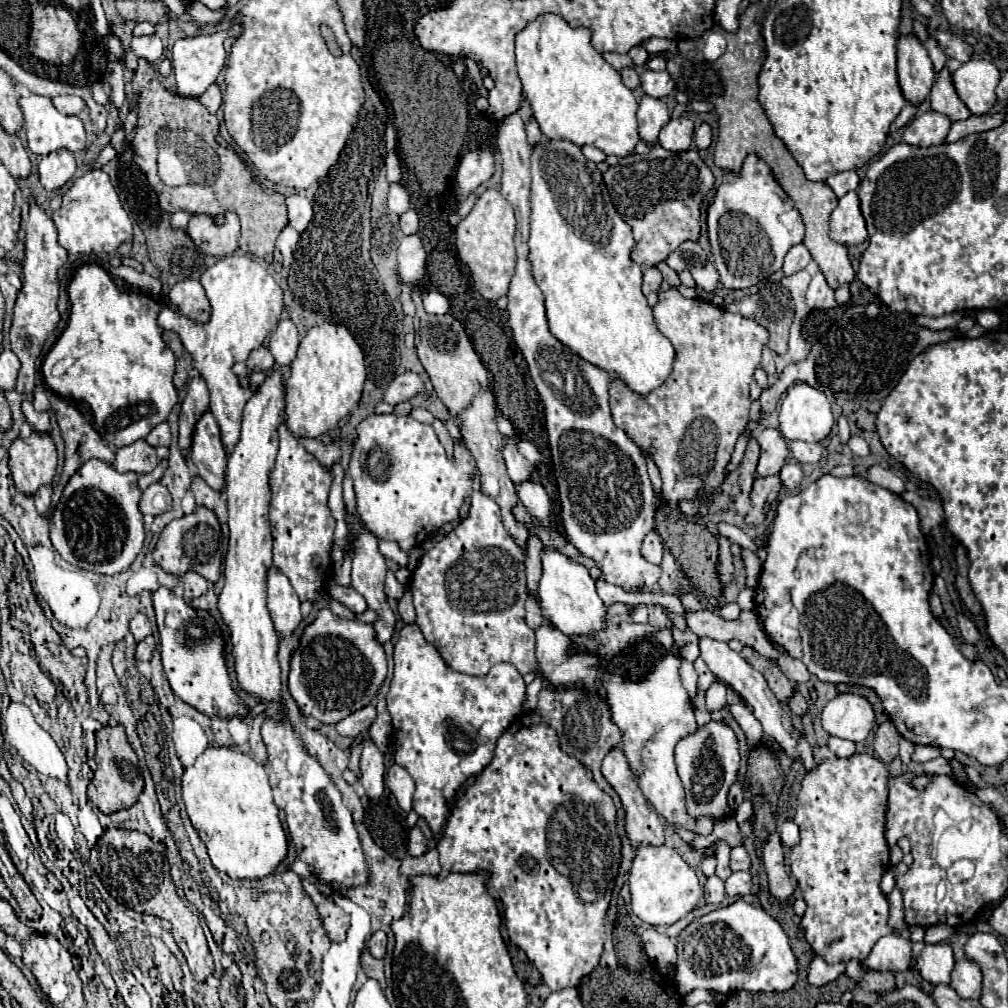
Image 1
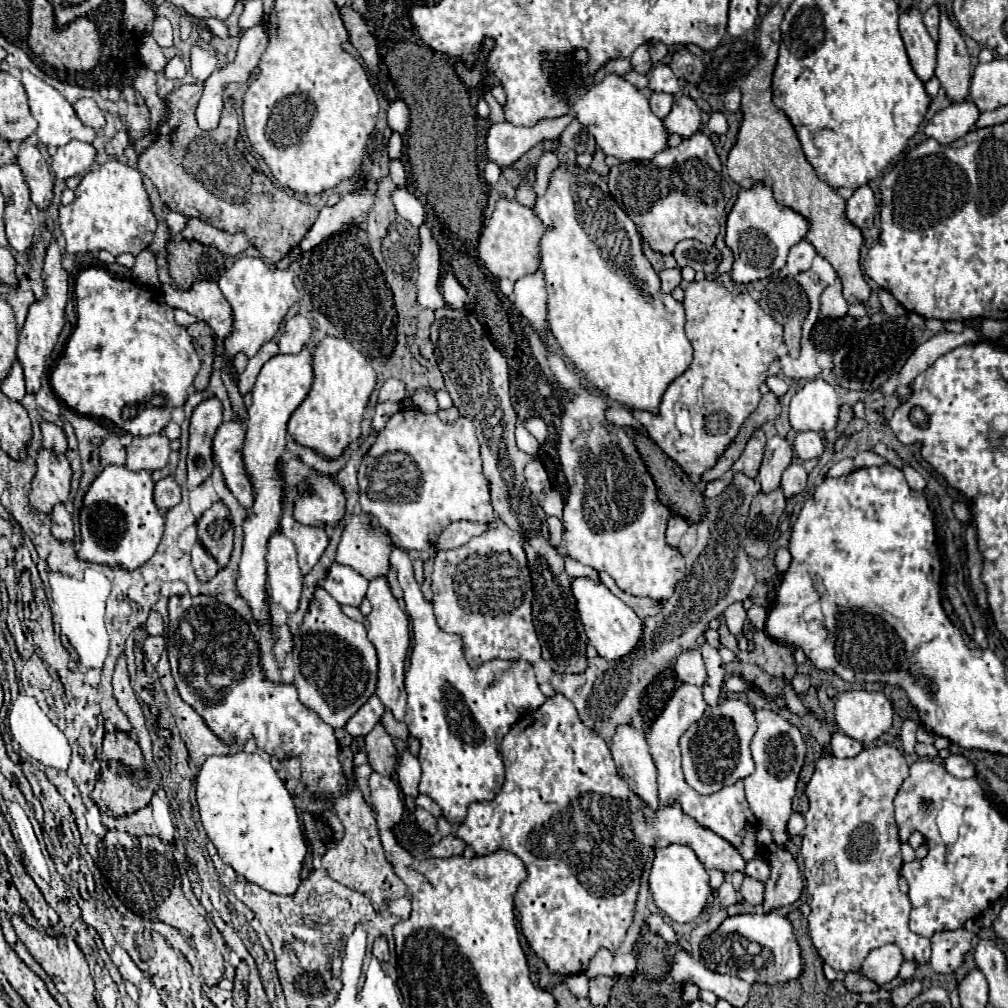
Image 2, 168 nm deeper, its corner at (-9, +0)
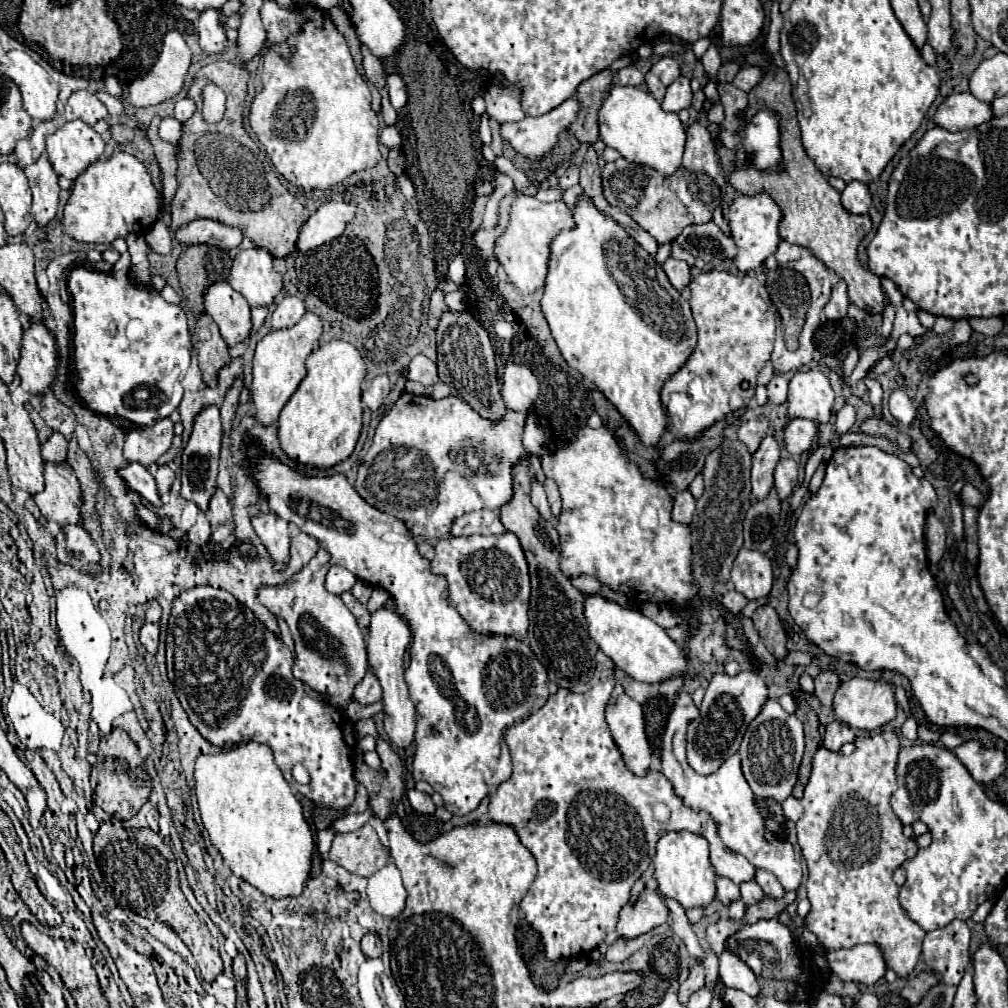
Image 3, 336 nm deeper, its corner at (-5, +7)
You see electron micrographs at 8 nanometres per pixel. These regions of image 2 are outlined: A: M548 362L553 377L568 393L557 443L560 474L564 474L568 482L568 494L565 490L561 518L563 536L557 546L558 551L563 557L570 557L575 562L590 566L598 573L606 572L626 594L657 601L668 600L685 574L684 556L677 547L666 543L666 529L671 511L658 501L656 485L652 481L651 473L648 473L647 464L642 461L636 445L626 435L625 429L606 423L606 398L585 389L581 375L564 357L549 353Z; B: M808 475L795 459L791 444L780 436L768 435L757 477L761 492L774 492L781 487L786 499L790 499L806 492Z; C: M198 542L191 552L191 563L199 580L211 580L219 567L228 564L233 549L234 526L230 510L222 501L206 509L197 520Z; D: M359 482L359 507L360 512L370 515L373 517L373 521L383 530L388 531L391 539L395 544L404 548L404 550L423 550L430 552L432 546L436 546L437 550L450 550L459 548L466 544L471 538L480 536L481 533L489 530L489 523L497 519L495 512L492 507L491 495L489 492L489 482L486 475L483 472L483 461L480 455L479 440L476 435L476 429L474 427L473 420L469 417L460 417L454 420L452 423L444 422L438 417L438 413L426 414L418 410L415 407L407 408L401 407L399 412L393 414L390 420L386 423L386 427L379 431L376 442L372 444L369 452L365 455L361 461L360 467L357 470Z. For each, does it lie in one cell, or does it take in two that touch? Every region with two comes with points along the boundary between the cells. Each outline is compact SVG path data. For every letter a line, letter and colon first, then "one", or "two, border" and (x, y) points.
A: one
B: two, border (795, 459), (781, 473), (781, 486)
C: two, border (199, 540), (208, 553), (219, 566)
D: two, border (488, 523), (459, 519), (450, 523), (439, 534), (435, 545)

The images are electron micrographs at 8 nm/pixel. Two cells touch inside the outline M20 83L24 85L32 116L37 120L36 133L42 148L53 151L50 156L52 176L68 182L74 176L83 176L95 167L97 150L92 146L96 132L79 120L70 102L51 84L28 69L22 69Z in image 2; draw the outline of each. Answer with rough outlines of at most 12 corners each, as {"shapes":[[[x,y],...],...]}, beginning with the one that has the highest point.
{"shapes":[[[22,69],[36,133],[54,151],[70,140],[91,143],[92,127],[51,84]],[[76,139],[50,156],[52,176],[68,182],[96,165],[92,143]]]}

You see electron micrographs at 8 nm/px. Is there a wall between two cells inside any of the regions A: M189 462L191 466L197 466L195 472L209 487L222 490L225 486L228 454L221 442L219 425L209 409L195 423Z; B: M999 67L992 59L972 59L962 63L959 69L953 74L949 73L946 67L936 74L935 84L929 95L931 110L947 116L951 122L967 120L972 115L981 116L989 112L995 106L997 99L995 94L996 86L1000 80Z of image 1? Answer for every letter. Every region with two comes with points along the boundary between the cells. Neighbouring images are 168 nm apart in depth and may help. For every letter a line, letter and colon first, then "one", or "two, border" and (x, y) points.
A: one
B: two, border (951, 74), (951, 83), (958, 97), (972, 114)

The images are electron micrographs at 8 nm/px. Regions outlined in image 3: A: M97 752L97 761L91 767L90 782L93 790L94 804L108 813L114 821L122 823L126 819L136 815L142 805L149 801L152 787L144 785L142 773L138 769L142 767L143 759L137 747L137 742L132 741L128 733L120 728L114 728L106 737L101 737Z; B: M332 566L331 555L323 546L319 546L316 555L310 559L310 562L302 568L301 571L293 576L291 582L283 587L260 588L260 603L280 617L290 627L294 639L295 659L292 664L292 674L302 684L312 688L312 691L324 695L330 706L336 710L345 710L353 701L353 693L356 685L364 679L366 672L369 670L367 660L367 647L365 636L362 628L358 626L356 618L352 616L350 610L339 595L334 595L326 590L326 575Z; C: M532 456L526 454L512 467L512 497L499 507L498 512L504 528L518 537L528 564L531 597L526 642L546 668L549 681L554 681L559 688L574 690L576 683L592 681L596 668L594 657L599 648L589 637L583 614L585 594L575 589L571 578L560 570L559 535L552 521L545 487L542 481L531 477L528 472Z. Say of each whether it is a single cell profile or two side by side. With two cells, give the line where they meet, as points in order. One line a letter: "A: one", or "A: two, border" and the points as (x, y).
A: one
B: one
C: two, border (531, 477), (529, 482), (530, 502), (546, 519), (551, 520)

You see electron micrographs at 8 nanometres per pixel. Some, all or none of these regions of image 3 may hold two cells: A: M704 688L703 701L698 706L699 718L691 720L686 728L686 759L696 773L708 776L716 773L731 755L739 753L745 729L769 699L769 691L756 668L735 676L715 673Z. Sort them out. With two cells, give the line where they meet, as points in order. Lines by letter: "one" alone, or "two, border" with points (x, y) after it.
A: one

